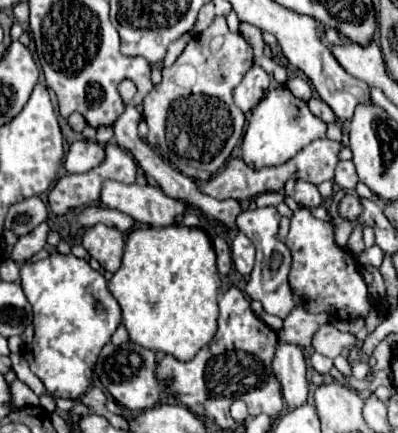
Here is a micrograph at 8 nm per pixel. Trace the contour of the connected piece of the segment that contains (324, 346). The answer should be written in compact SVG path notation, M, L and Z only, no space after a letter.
M326 323L318 329L318 333L314 335L314 341L312 341L312 347L316 353L322 353L330 359L336 359L344 349L348 347L354 347L358 343L356 335L352 333L342 333L338 331L332 323Z

